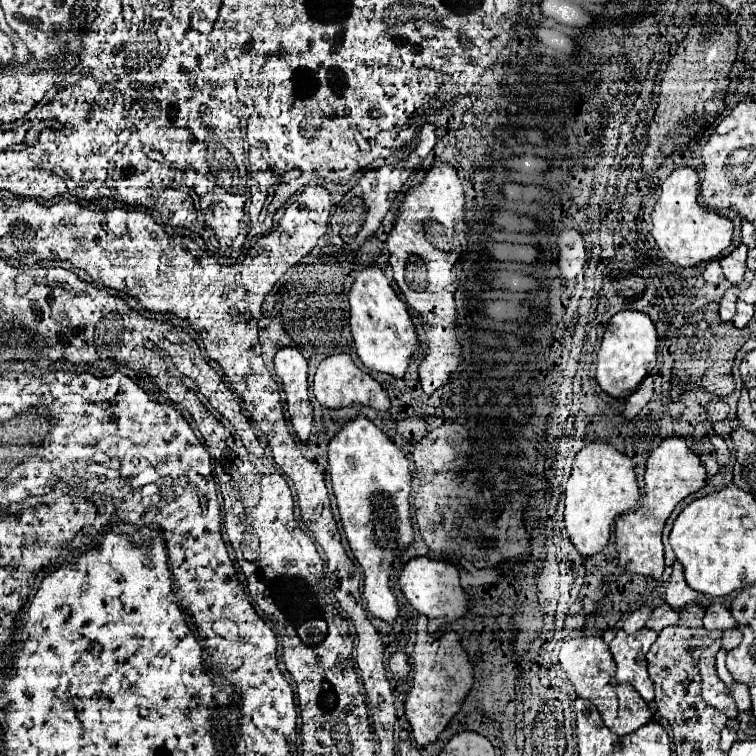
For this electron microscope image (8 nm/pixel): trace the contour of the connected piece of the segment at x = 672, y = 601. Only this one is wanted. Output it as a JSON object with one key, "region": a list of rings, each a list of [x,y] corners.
{"region":[[[674,562],[672,566],[672,576],[668,580],[668,586],[666,586],[666,604],[670,604],[672,608],[684,608],[692,602],[698,602],[702,600],[702,594],[692,590],[686,580],[684,580],[684,570],[682,570],[682,564],[680,562]]]}

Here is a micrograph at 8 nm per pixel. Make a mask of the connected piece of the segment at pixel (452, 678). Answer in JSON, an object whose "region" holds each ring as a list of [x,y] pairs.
{"region":[[[444,632],[442,638],[434,636],[434,640],[428,640],[428,634],[418,634],[418,642],[414,646],[412,652],[412,688],[408,692],[406,698],[406,718],[412,724],[412,734],[414,740],[418,742],[418,746],[426,746],[432,744],[440,738],[442,730],[450,724],[450,720],[458,714],[464,698],[468,696],[470,688],[472,688],[472,664],[468,660],[468,654],[464,652],[464,648],[460,646],[460,638],[456,632]]]}

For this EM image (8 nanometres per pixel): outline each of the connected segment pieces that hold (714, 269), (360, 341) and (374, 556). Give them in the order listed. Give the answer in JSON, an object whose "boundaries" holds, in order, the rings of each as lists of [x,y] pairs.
{"boundaries":[[[[712,260],[712,262],[704,268],[704,280],[706,280],[706,282],[722,282],[722,280],[724,280],[724,274],[722,274],[722,268],[720,268],[718,260]]],[[[378,266],[364,268],[350,292],[350,328],[356,344],[358,358],[370,370],[390,374],[394,378],[404,378],[414,352],[420,352],[420,338],[414,328],[414,318],[408,306],[400,302],[392,286],[388,284],[384,272]]],[[[358,416],[330,440],[328,464],[346,540],[364,570],[364,598],[368,610],[384,622],[394,622],[398,616],[398,604],[388,586],[388,568],[394,558],[414,542],[410,520],[410,462],[376,424]]]]}

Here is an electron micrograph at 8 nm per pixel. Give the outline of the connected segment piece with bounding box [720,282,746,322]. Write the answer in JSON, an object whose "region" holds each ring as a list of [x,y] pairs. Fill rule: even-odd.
{"region":[[[746,282],[730,286],[730,288],[726,290],[724,298],[720,300],[720,318],[722,318],[724,322],[732,322],[732,318],[734,318],[734,314],[736,314],[738,294],[740,294],[740,290],[742,290],[742,288],[746,288]]]}

